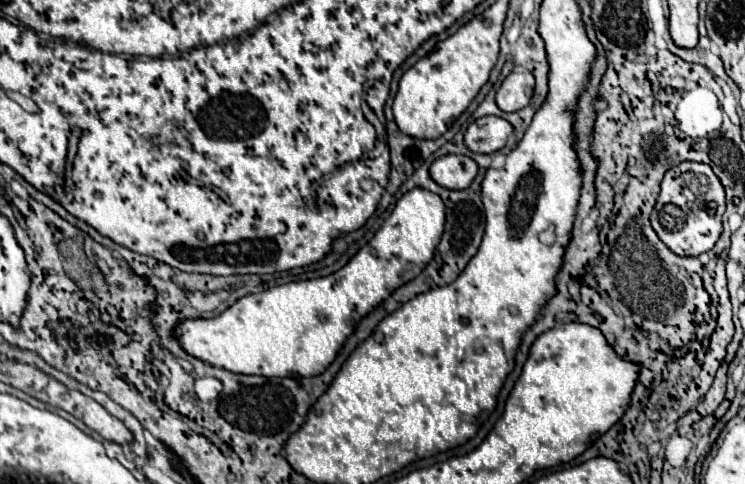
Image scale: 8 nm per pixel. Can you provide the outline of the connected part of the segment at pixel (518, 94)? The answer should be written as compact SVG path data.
M514 69L496 91L496 103L502 111L524 109L534 93L534 75L526 69Z

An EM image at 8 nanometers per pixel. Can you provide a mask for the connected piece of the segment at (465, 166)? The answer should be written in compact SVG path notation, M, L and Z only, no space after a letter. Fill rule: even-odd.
M444 155L430 167L432 179L446 189L466 189L478 173L474 159L466 155Z

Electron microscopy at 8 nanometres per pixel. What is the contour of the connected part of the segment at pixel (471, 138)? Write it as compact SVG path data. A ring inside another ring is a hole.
M486 115L470 123L464 141L474 153L494 153L502 149L510 137L514 127L496 115Z

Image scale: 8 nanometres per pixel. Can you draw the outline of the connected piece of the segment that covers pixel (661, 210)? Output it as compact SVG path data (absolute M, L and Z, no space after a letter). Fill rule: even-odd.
M684 161L668 169L664 175L662 191L652 211L652 227L660 241L676 255L692 257L706 253L714 247L722 233L722 213L726 207L724 201L724 187L710 165Z

